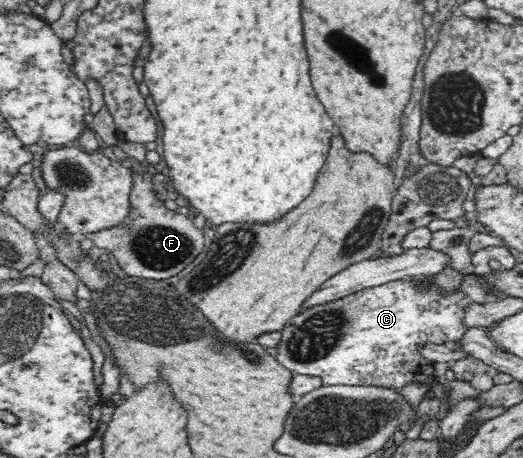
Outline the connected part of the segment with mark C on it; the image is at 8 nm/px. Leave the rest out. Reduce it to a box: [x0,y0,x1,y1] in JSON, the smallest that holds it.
[273,278,469,389]

